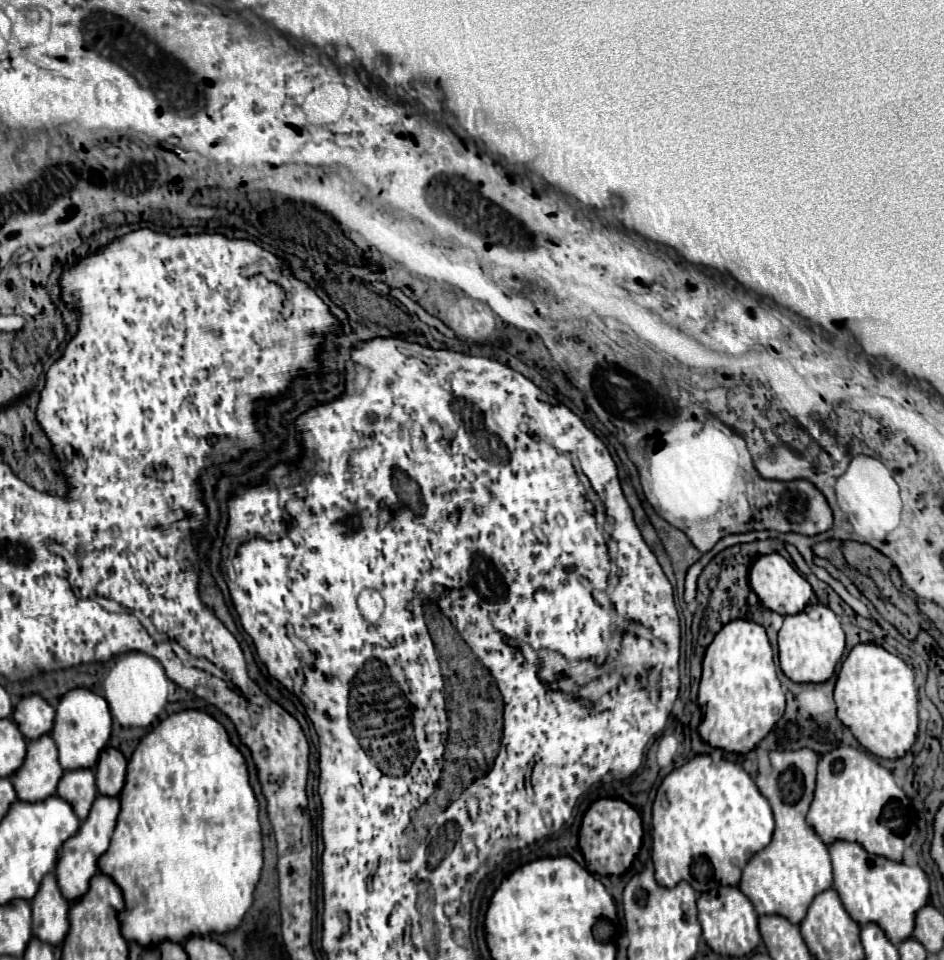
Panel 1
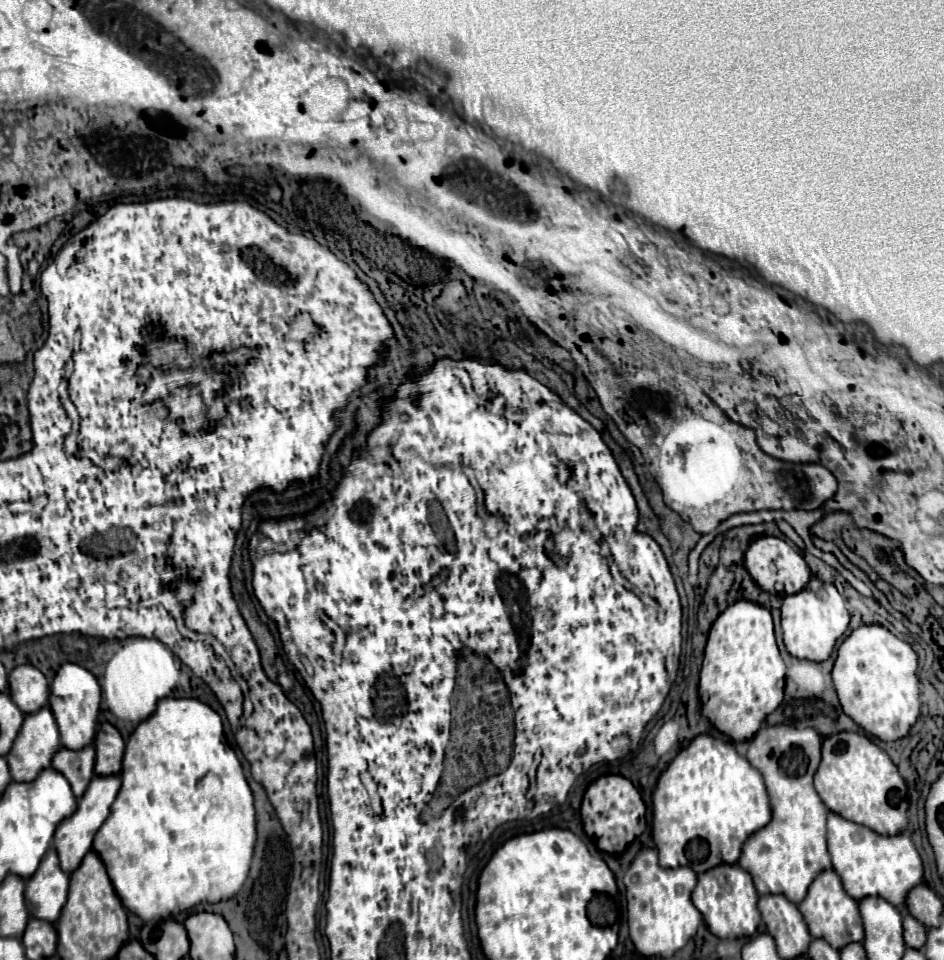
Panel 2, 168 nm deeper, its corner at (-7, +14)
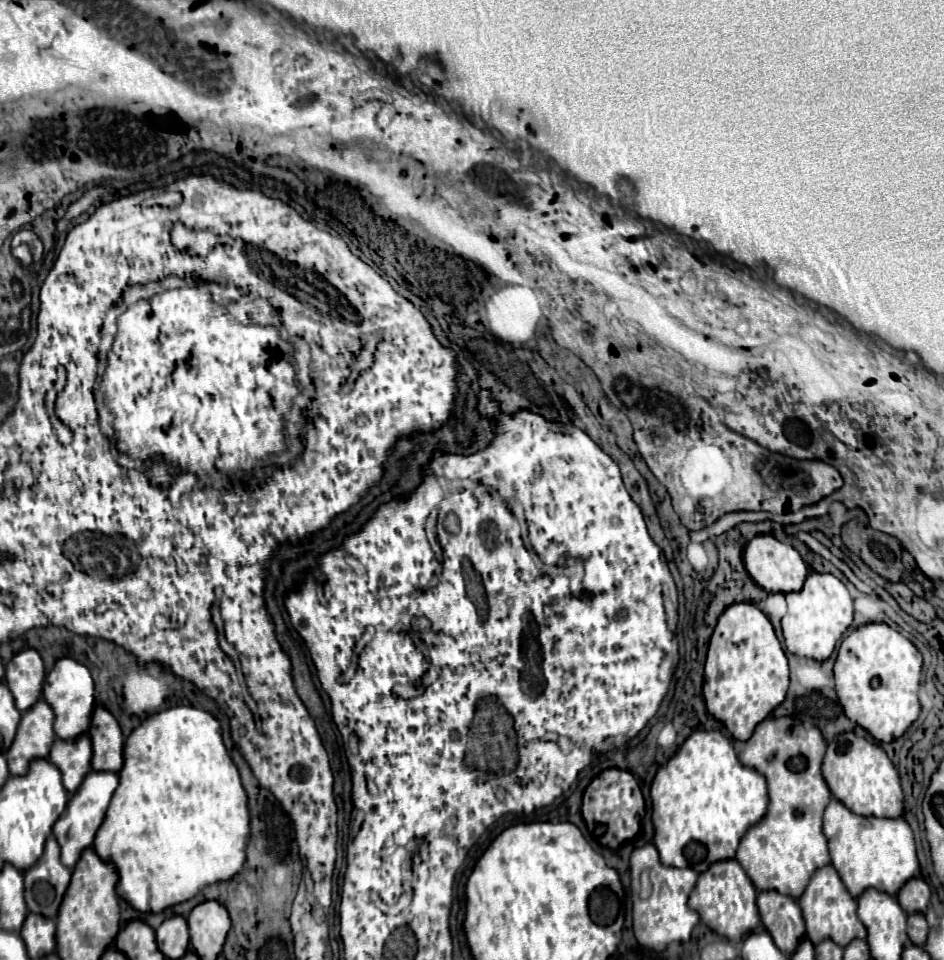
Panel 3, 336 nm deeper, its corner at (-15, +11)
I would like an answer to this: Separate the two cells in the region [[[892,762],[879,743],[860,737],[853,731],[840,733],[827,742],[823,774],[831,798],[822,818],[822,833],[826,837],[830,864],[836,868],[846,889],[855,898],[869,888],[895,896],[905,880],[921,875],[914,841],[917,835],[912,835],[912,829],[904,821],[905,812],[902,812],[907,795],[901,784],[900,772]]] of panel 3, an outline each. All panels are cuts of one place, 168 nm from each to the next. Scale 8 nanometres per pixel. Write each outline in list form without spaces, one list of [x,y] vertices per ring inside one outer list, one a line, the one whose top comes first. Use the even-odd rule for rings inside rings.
[[[853,731],[840,733],[827,742],[823,760],[823,774],[831,796],[840,800],[856,815],[896,819],[902,812],[906,792],[900,772],[879,743],[856,735]]]
[[[831,796],[822,818],[822,833],[826,837],[830,864],[836,868],[836,872],[840,875],[852,897],[857,898],[864,890],[869,888],[895,896],[905,880],[921,875],[918,857],[916,857],[916,842],[914,841],[917,835],[912,835],[912,829],[908,827],[908,823],[904,821],[905,819],[904,816],[888,819],[856,815],[846,805],[840,803],[839,799]]]

